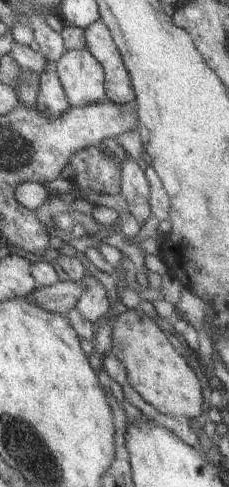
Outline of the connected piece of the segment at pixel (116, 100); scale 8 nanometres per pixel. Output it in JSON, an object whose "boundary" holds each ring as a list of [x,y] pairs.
{"boundary":[[[96,20],[84,28],[86,48],[99,61],[104,70],[106,98],[113,104],[132,103],[135,92],[119,52],[107,25]]]}

